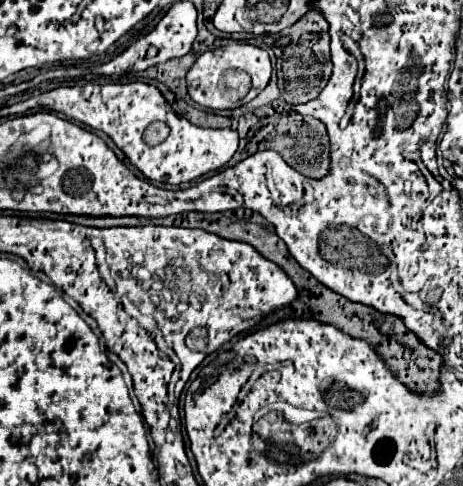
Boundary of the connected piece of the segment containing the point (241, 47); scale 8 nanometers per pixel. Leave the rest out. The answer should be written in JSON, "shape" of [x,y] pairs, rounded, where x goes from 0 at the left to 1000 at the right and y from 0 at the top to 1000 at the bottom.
{"shape":[[[497,86],[492,95],[475,95],[458,107],[441,107],[428,115],[428,123],[419,128],[419,136],[410,140],[402,169],[406,169],[406,193],[410,202],[441,218],[441,222],[462,222],[471,226],[471,165],[475,156],[497,144],[497,140],[518,140],[531,144],[540,152],[540,160],[557,160],[557,152],[566,148],[566,169],[583,169],[583,152],[587,152],[587,132],[583,132],[583,115],[575,103],[544,95],[544,91],[527,91],[527,86]]]}

